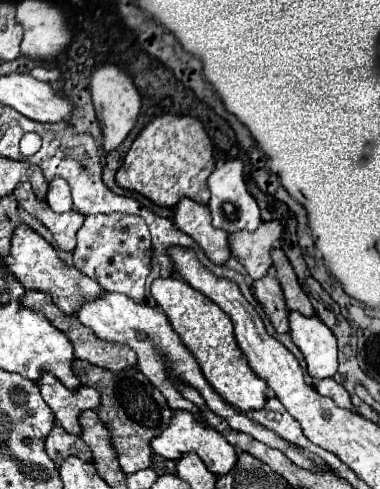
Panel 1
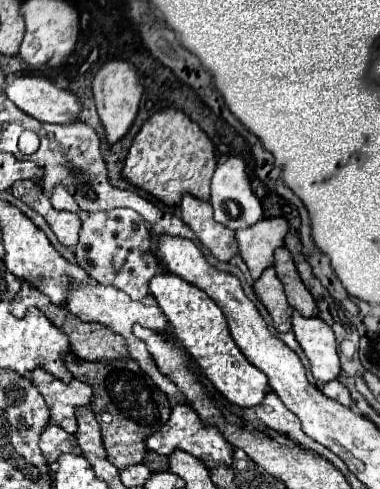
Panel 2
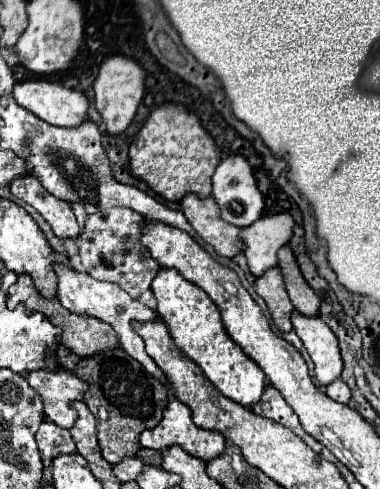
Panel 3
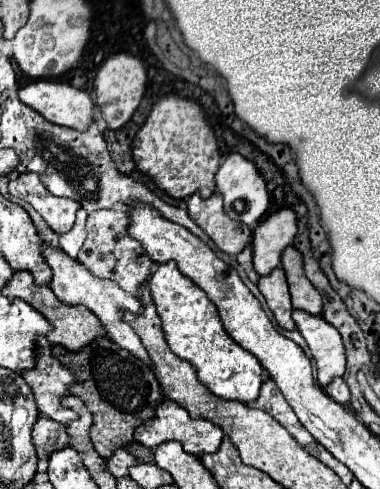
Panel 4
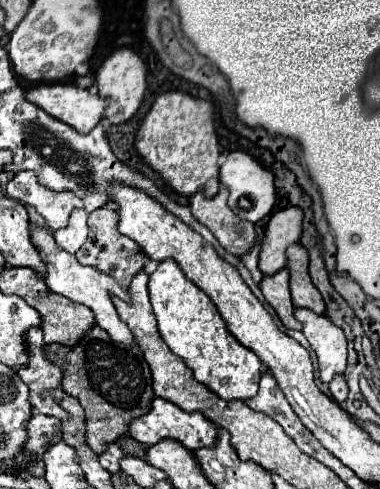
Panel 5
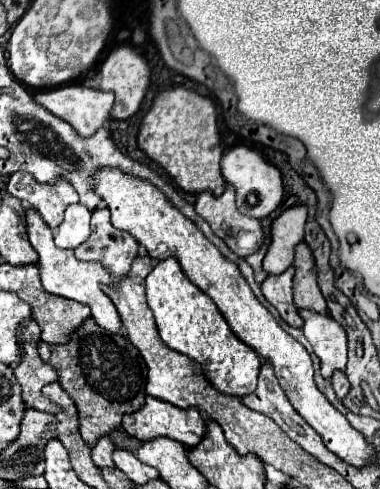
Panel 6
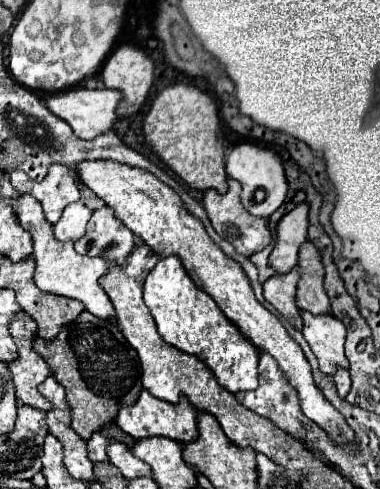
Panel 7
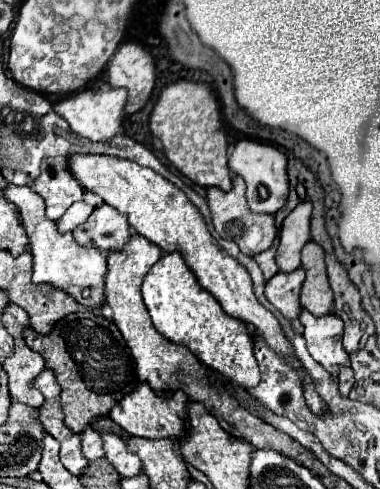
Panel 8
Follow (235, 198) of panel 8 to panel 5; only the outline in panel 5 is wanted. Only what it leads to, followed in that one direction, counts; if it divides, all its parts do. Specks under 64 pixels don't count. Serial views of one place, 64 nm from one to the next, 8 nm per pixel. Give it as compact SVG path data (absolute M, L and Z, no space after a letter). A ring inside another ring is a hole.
M224 186L214 198L206 198L204 192L196 192L190 198L190 210L210 228L228 252L242 256L256 244L256 224L236 216L228 206L228 196L228 188Z

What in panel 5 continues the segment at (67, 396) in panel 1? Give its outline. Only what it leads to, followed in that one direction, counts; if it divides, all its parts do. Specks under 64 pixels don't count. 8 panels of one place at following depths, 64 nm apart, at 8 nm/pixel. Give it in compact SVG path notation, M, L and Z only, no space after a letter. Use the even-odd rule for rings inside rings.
M34 326L26 332L26 344L28 344L30 358L28 358L28 364L18 368L18 376L30 388L30 402L38 412L64 420L64 416L68 416L68 412L64 412L64 408L60 408L60 404L56 404L50 396L44 396L44 390L52 390L52 388L60 386L62 370L44 358L42 330L38 326Z

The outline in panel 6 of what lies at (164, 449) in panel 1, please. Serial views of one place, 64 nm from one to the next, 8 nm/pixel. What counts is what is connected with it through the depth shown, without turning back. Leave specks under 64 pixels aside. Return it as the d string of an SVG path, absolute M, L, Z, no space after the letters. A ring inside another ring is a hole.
M146 396L144 406L138 412L124 414L122 428L130 436L134 436L134 438L138 438L142 442L144 440L166 436L166 438L172 438L172 440L182 442L188 448L196 446L204 438L204 420L202 420L202 416L200 416L200 412L196 408L176 408L174 404L168 404L168 402L158 400L154 396Z

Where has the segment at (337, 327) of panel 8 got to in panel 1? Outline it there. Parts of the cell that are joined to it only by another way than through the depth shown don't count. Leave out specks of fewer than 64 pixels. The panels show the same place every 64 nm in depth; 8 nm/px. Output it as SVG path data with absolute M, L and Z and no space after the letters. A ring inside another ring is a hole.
M290 312L288 318L292 340L306 358L308 374L316 380L332 378L338 372L338 356L330 328L320 318L306 318L300 312Z

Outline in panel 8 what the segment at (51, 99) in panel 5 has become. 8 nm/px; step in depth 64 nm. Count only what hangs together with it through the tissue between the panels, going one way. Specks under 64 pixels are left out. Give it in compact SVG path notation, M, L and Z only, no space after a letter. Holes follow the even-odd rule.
M118 88L118 90L108 90L108 92L92 92L92 90L84 90L78 92L70 98L60 100L58 104L54 104L54 110L64 116L64 120L70 124L70 128L84 136L90 138L94 142L108 142L110 138L124 134L124 106L126 106L126 88Z

